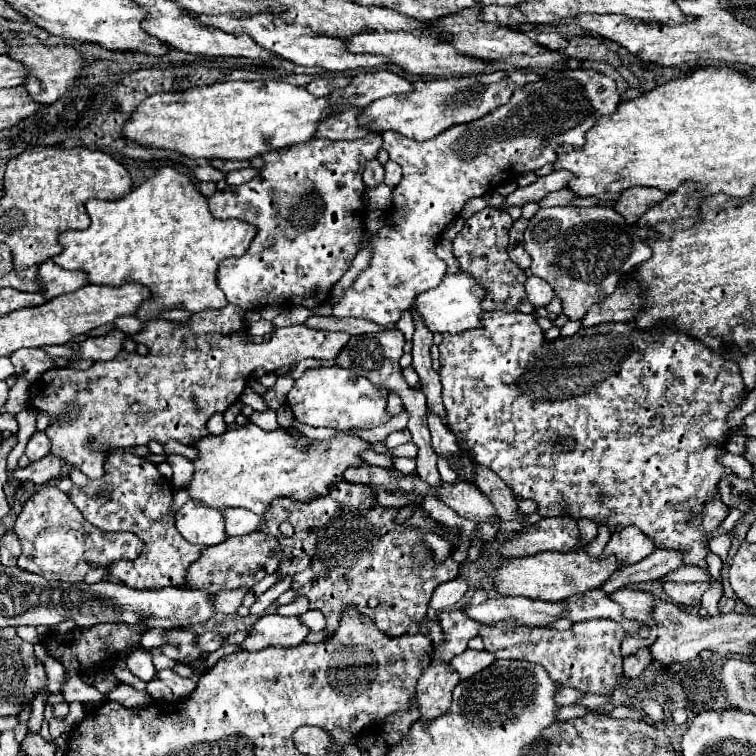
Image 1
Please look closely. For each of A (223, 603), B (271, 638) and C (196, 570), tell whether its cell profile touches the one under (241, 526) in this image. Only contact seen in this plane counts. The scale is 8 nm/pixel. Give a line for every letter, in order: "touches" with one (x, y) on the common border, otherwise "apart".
A: apart
B: apart
C: touches (242, 535)

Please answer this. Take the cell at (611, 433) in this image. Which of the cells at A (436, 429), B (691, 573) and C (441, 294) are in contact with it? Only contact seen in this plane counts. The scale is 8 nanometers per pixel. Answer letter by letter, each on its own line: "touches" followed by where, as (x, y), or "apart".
A: touches (454, 432)
B: touches (696, 565)
C: touches (468, 329)

